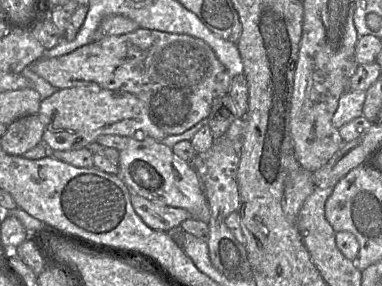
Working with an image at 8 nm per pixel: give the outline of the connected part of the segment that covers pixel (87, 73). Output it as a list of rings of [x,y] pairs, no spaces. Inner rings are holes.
[[[146,28],[93,41],[63,56],[40,58],[30,66],[38,76],[57,89],[99,86],[134,94],[144,103],[151,120],[167,136],[184,133],[202,119],[208,118],[214,100],[229,93],[232,78],[212,48],[203,40],[186,34]]]

